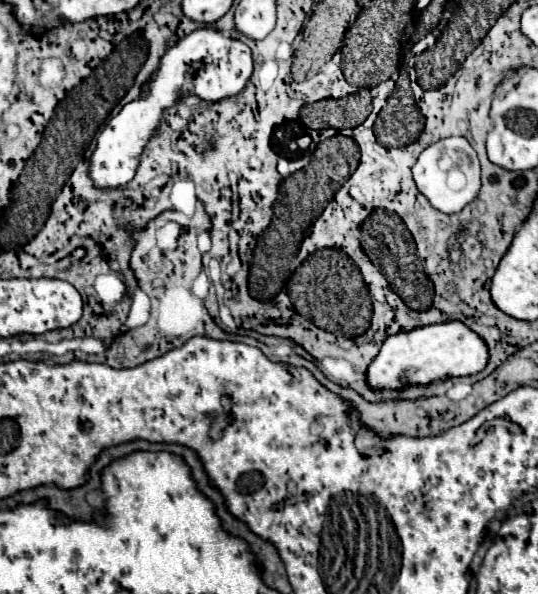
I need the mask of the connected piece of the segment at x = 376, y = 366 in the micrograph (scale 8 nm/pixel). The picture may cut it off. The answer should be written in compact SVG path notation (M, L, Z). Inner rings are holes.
M451 321L447 325L425 325L413 329L411 333L397 333L387 337L379 355L371 361L367 369L367 385L373 391L403 391L411 385L429 385L437 381L447 381L451 377L467 377L485 369L489 359L487 345L471 333L461 321Z

